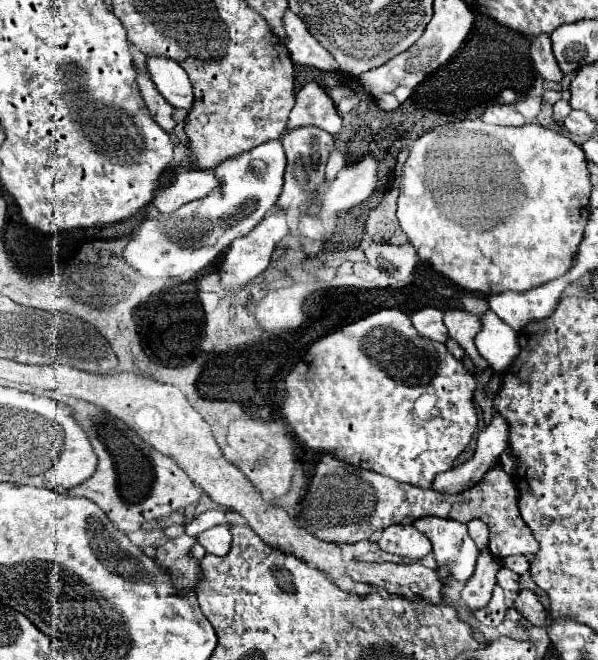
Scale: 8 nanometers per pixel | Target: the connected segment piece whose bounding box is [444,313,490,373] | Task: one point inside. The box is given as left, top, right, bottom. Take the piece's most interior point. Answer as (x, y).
(463, 327)

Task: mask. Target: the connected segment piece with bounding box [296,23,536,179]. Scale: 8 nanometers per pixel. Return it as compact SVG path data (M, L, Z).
M474 23L462 39L460 47L450 55L450 59L432 71L416 89L414 95L404 101L396 111L382 111L376 105L376 99L366 95L358 83L356 77L346 75L342 71L314 71L310 67L298 67L296 65L296 91L300 83L316 81L318 85L324 83L324 91L330 95L330 99L336 103L336 109L344 121L342 131L336 135L336 149L340 149L348 163L354 165L358 157L370 155L378 161L378 177L390 179L392 169L396 165L396 155L400 149L414 143L420 135L426 131L450 123L450 121L462 121L462 119L476 119L482 115L482 111L498 103L500 93L504 89L512 89L516 95L524 95L532 83L534 83L534 69L528 55L530 41L516 31L504 27L504 43L486 43L482 35L474 31Z

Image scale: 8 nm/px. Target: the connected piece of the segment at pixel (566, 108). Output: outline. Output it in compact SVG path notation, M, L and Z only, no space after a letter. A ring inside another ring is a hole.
M560 99L560 101L554 103L554 119L556 119L558 123L562 123L562 121L568 117L570 111L572 111L572 107L570 107L570 103L568 103L566 99Z

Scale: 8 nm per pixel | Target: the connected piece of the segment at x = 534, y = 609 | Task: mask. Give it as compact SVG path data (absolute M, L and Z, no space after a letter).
M528 589L520 591L520 595L518 595L518 599L516 599L514 605L516 605L518 613L524 619L528 619L532 625L546 625L548 613L546 613L544 605L538 601L538 597L532 591L528 591Z

